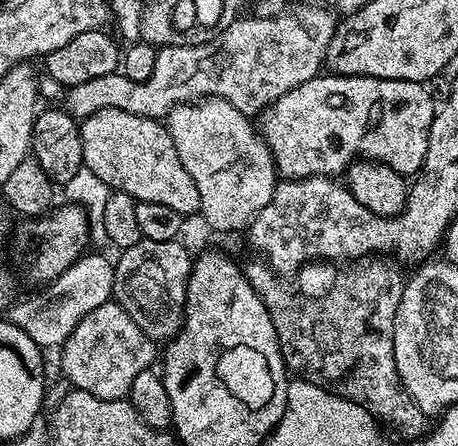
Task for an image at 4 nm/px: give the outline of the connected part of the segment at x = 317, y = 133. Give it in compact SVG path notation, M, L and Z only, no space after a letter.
M329 72L275 100L275 104L260 115L259 133L277 165L278 175L285 180L341 176L358 160L382 162L395 172L413 176L424 167L435 113L435 102L433 106L433 98L425 89L420 82L351 78Z

